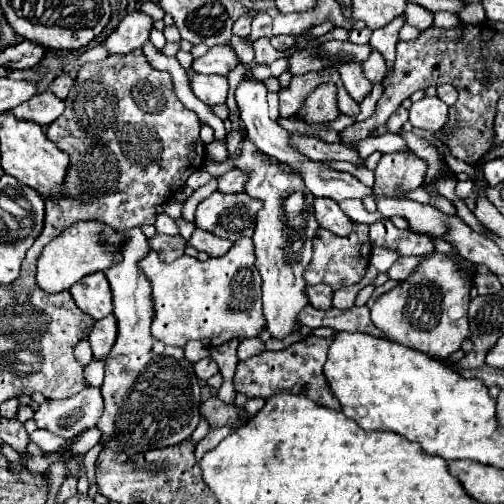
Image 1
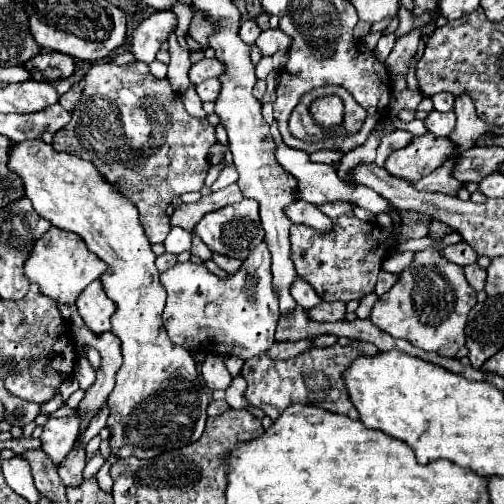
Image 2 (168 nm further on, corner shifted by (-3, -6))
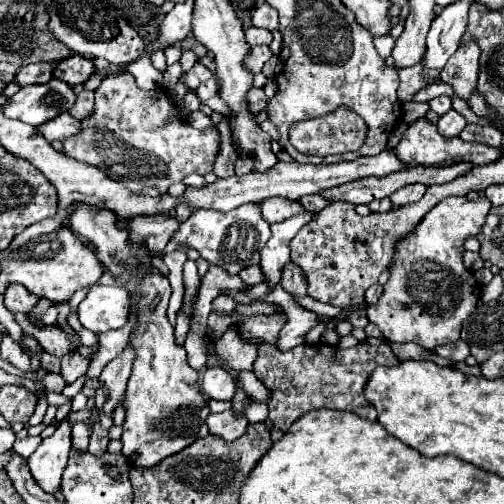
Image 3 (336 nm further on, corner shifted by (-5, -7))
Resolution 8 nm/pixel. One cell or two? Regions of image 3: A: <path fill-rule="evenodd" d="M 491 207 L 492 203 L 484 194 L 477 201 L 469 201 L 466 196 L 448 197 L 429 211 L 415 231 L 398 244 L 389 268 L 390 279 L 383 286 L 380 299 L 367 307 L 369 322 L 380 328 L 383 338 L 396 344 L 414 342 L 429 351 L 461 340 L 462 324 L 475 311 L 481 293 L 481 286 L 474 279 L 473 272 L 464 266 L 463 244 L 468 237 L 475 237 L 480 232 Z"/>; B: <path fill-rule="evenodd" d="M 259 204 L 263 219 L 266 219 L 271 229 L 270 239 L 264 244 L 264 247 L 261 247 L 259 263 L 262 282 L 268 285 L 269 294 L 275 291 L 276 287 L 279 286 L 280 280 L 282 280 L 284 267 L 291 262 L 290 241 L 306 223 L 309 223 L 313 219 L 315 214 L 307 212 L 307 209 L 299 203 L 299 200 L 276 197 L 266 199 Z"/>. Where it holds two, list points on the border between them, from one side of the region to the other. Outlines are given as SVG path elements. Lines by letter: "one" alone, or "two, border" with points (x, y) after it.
A: one
B: two, border (307, 213), (296, 214), (293, 217), (270, 224)

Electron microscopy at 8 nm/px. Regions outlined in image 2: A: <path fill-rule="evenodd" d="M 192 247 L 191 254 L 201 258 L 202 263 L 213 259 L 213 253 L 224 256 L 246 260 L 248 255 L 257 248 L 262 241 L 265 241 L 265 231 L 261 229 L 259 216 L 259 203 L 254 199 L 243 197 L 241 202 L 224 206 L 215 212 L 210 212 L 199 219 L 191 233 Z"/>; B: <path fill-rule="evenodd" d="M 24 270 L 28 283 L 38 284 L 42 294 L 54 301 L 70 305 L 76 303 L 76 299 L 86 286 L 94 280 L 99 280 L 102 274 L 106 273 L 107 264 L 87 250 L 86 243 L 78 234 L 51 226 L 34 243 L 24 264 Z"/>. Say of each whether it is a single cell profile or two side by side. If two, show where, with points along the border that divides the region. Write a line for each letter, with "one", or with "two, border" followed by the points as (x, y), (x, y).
A: two, border (192, 233), (203, 242), (213, 252)
B: one

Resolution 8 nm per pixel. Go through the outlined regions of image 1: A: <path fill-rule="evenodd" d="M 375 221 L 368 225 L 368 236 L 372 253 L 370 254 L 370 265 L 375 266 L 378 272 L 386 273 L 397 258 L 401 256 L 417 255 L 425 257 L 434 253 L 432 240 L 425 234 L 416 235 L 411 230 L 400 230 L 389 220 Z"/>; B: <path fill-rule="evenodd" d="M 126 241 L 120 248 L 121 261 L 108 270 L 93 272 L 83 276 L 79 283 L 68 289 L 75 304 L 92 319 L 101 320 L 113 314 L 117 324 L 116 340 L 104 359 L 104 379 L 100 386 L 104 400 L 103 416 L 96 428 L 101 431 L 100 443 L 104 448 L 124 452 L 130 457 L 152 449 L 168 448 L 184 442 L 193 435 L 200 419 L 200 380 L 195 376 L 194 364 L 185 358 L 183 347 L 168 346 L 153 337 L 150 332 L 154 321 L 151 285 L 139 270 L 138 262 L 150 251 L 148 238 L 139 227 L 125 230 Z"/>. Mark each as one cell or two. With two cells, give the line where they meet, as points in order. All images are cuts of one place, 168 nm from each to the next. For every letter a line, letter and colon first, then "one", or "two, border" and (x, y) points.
A: two, border (373, 248), (381, 246), (393, 249), (399, 257)
B: two, border (104, 271), (103, 273), (110, 287), (112, 297), (112, 313)

